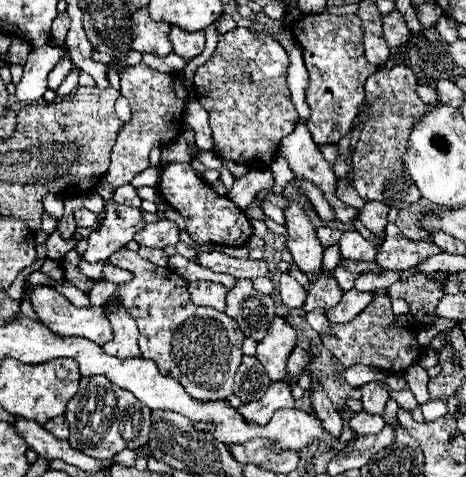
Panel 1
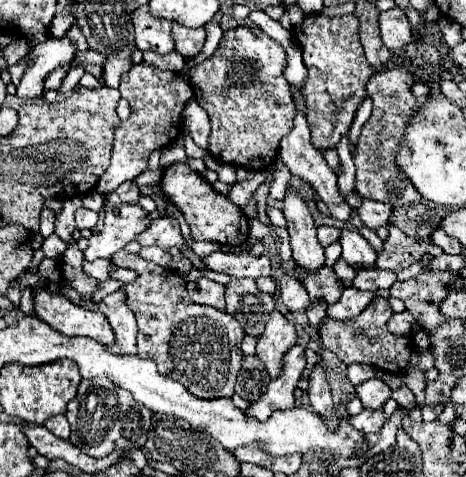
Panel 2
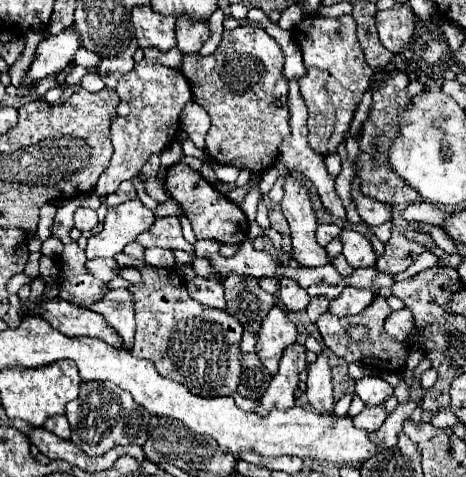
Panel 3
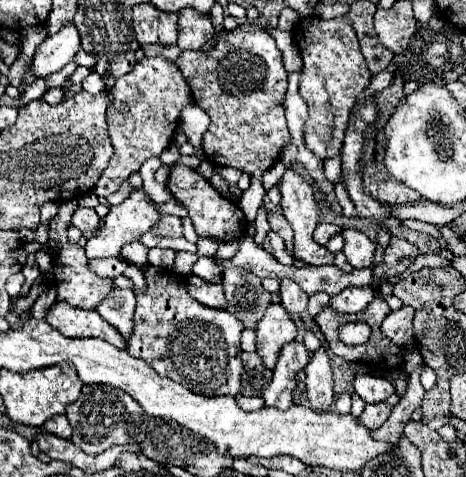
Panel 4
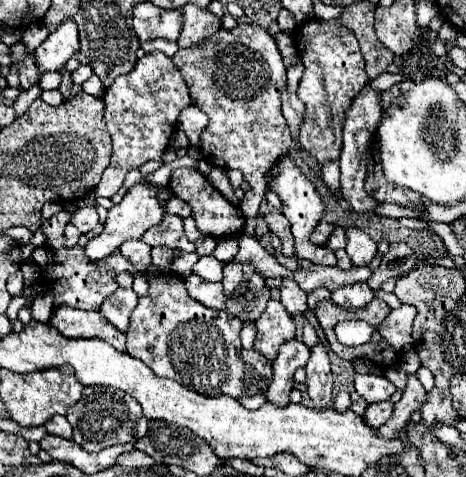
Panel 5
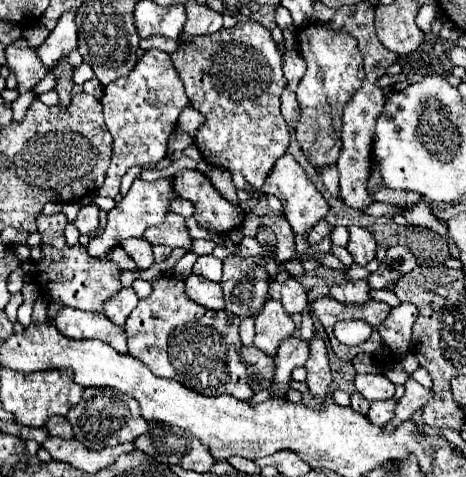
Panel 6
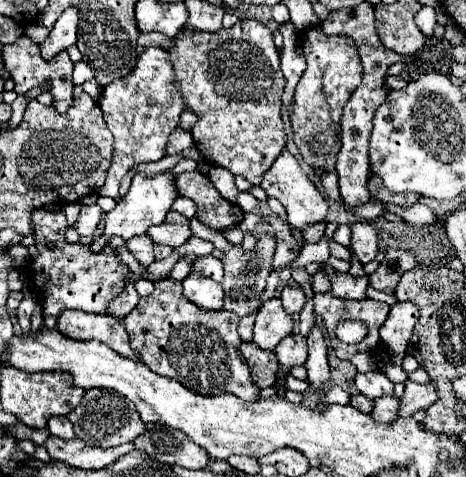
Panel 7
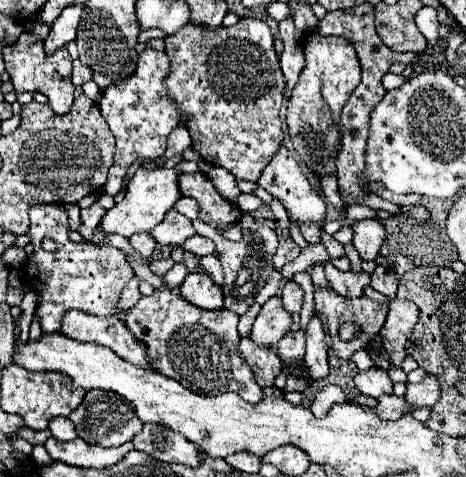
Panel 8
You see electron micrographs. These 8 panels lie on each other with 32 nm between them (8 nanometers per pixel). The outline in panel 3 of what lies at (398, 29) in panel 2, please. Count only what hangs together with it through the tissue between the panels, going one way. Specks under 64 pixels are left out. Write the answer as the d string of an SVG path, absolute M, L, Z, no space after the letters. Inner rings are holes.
M394 4L390 10L380 10L376 14L376 30L380 42L390 52L400 52L414 36L416 22L412 20L412 8L408 4Z

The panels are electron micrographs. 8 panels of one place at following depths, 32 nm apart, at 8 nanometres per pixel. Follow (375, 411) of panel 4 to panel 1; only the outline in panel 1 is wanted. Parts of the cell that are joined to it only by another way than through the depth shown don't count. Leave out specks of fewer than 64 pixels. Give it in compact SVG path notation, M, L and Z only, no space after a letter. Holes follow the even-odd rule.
M362 410L362 412L354 414L348 424L350 424L350 428L352 428L356 434L368 436L368 434L380 432L386 422L384 422L382 414L370 414L370 412L364 412L364 410Z

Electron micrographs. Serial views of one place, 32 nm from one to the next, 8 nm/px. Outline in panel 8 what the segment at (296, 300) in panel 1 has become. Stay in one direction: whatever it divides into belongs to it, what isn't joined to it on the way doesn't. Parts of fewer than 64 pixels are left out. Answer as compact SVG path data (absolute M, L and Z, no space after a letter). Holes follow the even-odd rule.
M288 280L284 284L284 290L282 290L282 302L284 302L284 308L294 314L294 312L300 312L302 310L302 288L294 282L294 280Z

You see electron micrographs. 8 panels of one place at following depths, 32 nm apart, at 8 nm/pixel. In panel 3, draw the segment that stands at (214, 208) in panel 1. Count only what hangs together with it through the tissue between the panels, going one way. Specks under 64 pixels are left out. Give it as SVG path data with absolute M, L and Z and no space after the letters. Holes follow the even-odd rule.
M186 164L170 166L164 186L170 192L172 200L176 200L182 206L184 214L192 222L196 238L210 238L210 240L218 240L222 244L240 244L246 238L248 220L246 220L244 212L190 166L186 166Z

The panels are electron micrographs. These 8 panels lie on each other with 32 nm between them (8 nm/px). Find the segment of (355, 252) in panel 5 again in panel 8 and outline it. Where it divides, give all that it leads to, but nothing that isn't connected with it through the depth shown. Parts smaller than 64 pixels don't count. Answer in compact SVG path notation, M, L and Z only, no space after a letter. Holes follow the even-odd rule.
M360 220L352 224L354 246L362 260L374 260L386 242L386 228L378 220Z

